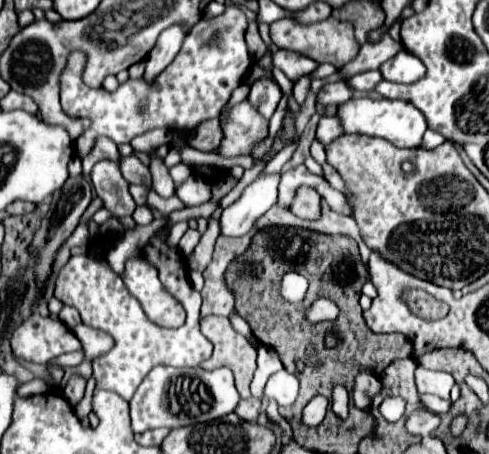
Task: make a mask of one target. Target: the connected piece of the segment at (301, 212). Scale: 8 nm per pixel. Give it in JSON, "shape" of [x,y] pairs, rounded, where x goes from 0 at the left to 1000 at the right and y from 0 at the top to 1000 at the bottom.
{"shape":[[[634,414],[609,419],[609,436],[601,436],[601,454],[593,454],[597,471],[626,485],[650,485],[654,480],[654,427]]]}

